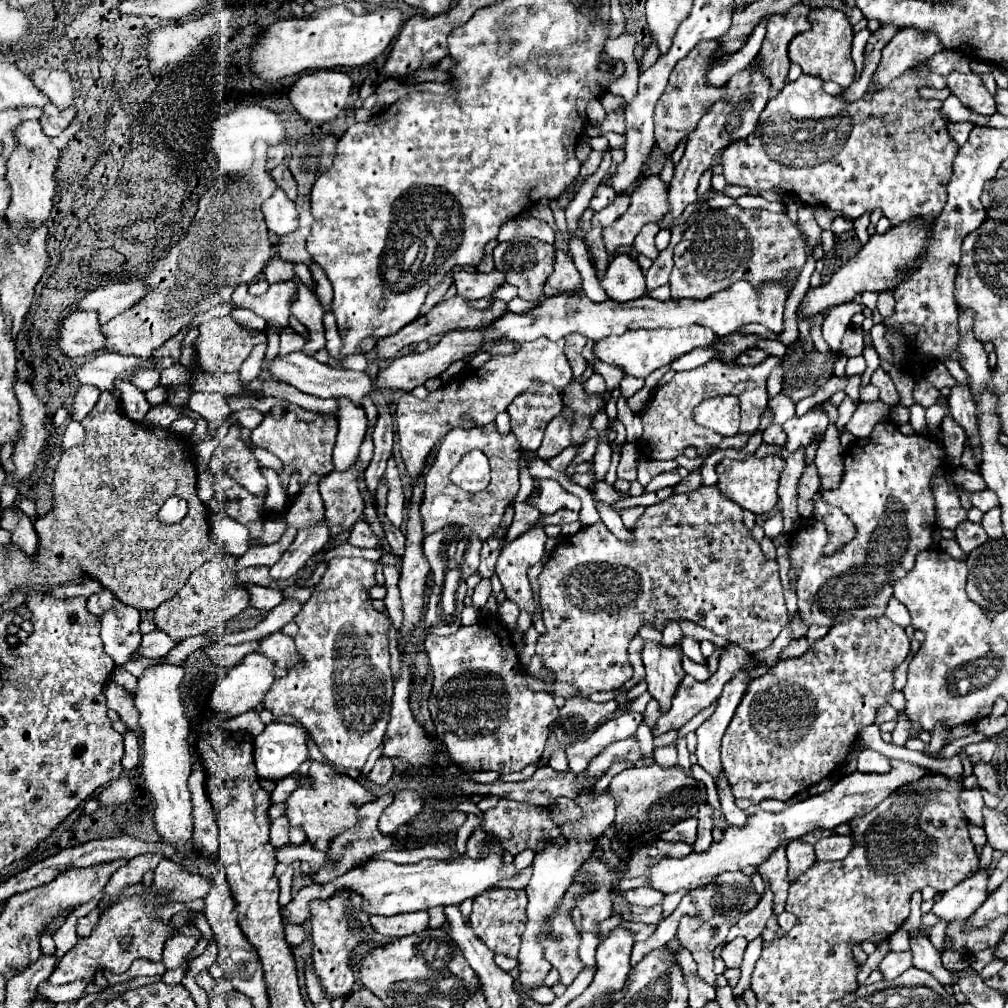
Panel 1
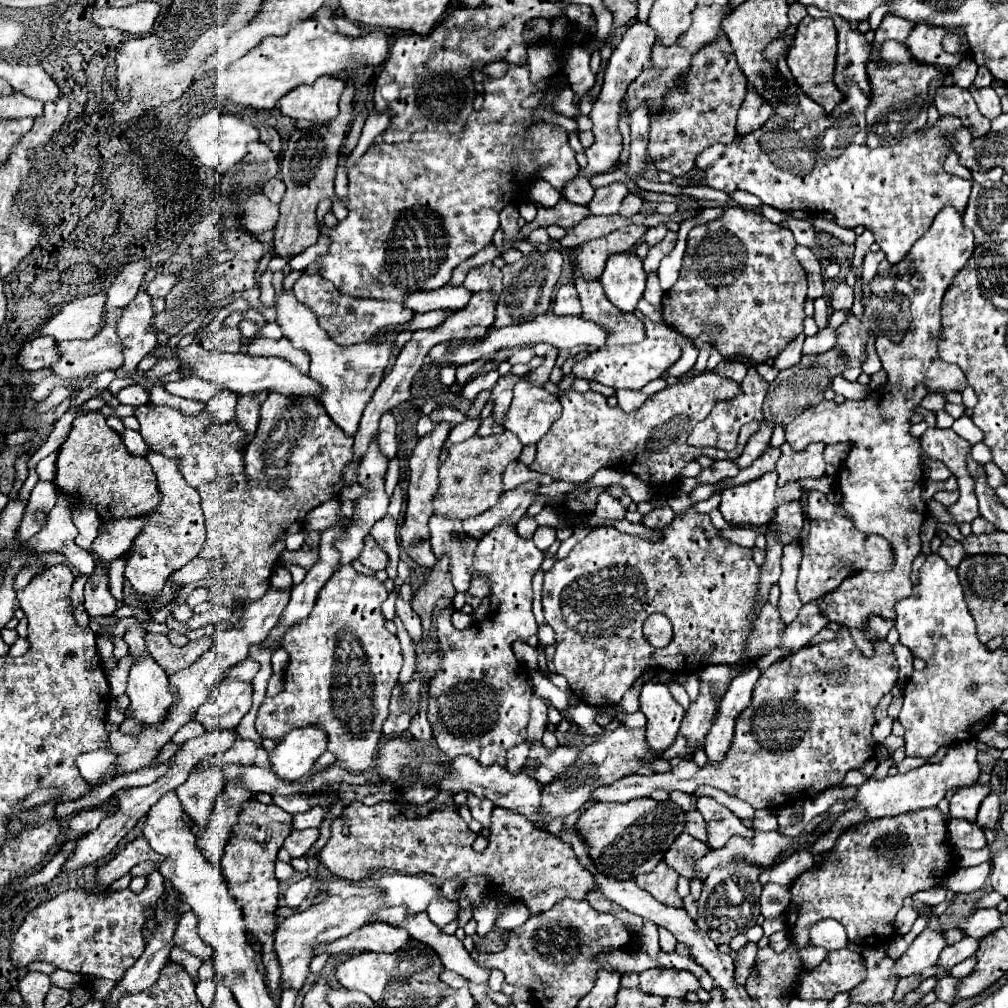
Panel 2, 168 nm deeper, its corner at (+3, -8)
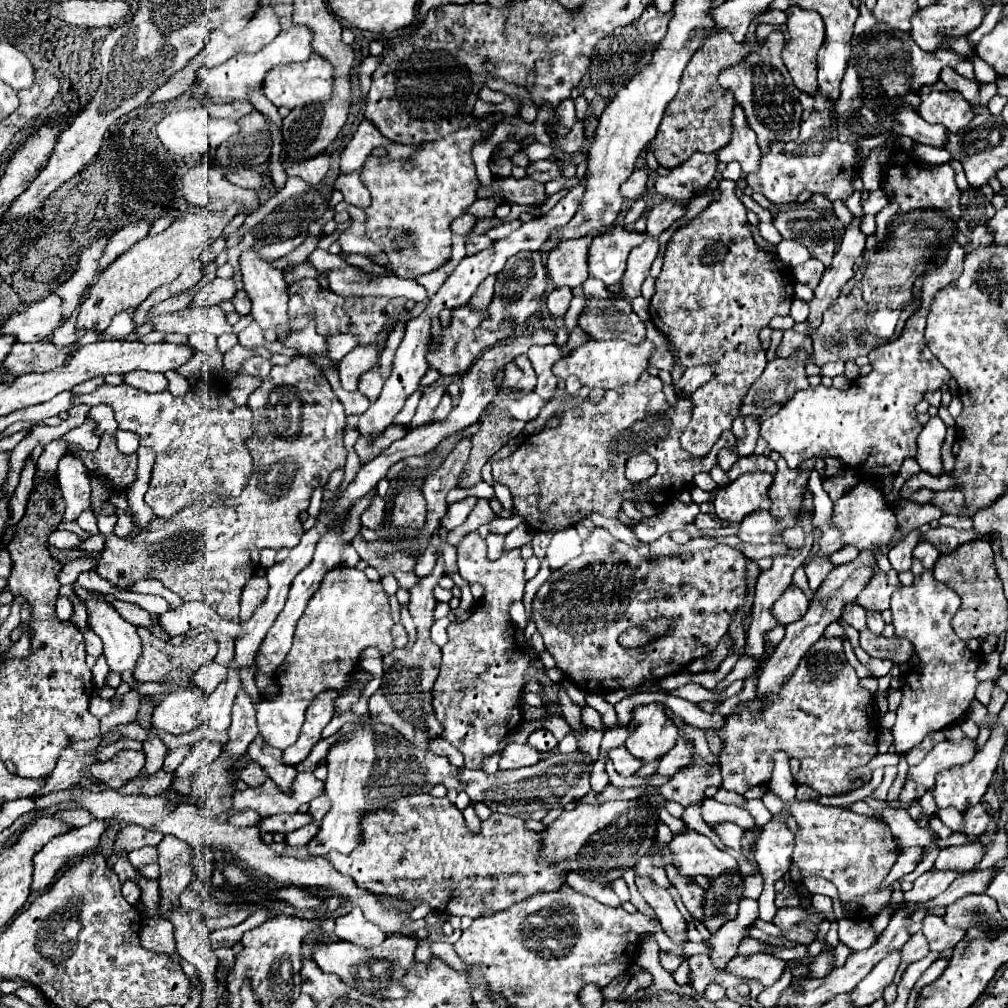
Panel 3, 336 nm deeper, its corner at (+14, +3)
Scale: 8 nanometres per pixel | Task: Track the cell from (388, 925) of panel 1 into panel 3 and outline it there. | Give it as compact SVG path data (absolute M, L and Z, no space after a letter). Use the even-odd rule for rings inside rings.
M353 909L351 913L337 917L335 919L335 935L341 941L349 941L359 947L381 945L381 941L385 941L385 937L387 937L377 925L373 925L371 921L367 921L363 917L361 909Z

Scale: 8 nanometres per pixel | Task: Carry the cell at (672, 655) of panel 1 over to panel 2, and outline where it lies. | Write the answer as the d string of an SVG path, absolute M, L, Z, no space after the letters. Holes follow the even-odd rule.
M644 684L642 712L646 714L646 744L652 752L668 750L678 734L684 708L672 698L668 684Z

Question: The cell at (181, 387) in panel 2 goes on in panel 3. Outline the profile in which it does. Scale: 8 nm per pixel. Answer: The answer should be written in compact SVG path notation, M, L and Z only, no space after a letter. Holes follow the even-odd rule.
M133 371L133 373L125 373L125 383L143 389L147 393L157 393L157 391L165 391L169 387L169 381L165 379L163 373L145 373L145 371Z

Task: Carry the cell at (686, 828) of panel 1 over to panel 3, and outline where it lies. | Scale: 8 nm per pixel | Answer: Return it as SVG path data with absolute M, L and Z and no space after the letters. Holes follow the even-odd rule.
M693 829L673 835L669 843L669 853L681 875L711 875L719 877L737 869L737 861L713 845L713 841Z

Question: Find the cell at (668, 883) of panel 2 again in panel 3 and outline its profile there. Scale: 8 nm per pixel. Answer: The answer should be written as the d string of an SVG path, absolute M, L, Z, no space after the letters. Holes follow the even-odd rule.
M635 877L635 885L639 889L639 893L645 897L645 901L653 907L663 931L669 935L669 939L673 943L683 943L685 941L685 927L687 921L685 917L679 913L671 893L665 887L655 885L655 881L651 877Z

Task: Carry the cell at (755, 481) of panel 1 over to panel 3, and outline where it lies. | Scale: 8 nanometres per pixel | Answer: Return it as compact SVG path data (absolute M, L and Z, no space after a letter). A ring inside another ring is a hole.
M745 473L733 483L719 487L713 499L713 507L719 519L739 523L745 515L757 509L769 509L769 485L771 473Z

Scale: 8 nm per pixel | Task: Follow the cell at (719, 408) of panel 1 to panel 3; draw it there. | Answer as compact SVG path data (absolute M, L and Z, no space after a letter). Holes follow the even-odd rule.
M735 181L719 183L723 195L695 219L681 225L667 243L661 275L649 313L655 327L677 347L685 367L711 363L717 377L701 385L693 395L693 415L681 435L681 445L691 455L703 457L715 445L731 421L739 415L743 397L763 373L767 359L759 331L775 315L789 315L795 277L777 253L761 249L749 229L747 209L735 195Z

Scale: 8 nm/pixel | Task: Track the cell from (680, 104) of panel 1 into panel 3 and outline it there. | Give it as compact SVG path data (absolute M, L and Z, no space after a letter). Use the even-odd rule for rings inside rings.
M713 31L701 49L695 51L691 61L687 63L681 79L681 89L667 105L663 121L659 125L657 137L649 143L649 149L655 153L657 163L665 169L675 169L695 151L715 153L725 147L731 139L731 111L733 111L733 93L721 89L717 75L725 65L739 63L749 51L751 43L735 43L731 33Z

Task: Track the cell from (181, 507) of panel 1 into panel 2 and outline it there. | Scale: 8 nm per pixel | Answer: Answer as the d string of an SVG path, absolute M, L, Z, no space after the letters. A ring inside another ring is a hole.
M143 517L104 522L104 526L100 526L96 540L90 546L90 552L108 562L120 558L131 548L133 540L144 524L146 519Z

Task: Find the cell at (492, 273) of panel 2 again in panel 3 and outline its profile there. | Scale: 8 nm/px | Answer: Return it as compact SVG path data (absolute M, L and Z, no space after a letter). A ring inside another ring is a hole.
M475 235L475 237L469 237L467 239L467 255L475 255L483 249L491 249L493 247L493 241L487 237L487 235Z

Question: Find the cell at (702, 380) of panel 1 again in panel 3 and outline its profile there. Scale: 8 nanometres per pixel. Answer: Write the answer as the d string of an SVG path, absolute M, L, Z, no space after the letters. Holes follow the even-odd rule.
M643 373L635 385L625 385L625 389L615 389L607 391L599 403L591 403L589 399L583 399L577 407L571 407L571 397L559 399L557 389L553 395L553 401L561 405L561 409L553 415L559 423L557 427L545 427L543 431L529 435L513 455L499 459L493 463L493 477L495 481L507 485L513 495L513 509L517 515L525 517L527 527L535 531L559 531L565 527L575 525L579 519L587 517L589 513L597 511L609 517L617 517L617 511L621 509L623 499L629 501L647 501L653 505L661 505L667 499L673 499L673 493L683 491L693 483L693 475L699 471L709 471L717 461L717 453L723 447L731 447L735 443L733 431L721 433L717 447L705 457L691 457L685 453L685 449L679 443L679 435L687 427L691 419L691 409L693 401L691 397L681 397L677 395L677 403L669 405L665 399L663 389L659 389L659 377ZM637 453L649 453L657 461L657 473L645 481L631 483L625 477L625 463L631 455Z

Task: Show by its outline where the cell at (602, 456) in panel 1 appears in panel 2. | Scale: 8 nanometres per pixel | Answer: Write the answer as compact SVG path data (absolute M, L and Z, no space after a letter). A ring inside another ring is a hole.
M604 494L598 500L598 506L596 506L596 512L594 514L598 518L604 518L604 520L622 520L624 514L626 514L626 508L618 500L612 500L612 496Z

